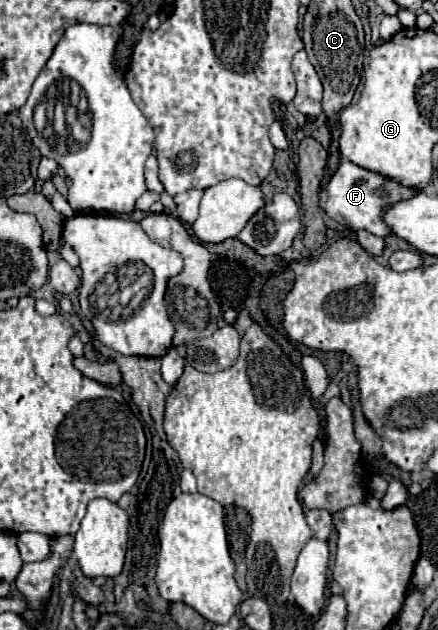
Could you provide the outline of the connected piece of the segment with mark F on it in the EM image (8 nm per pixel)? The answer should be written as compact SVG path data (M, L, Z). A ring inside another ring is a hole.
M342 161L334 177L320 191L320 207L330 219L352 231L366 229L378 237L386 237L390 229L382 225L382 205L390 205L394 201L400 201L402 197L412 197L414 193L418 193L418 189L402 189L402 185L386 181L386 177L378 177L378 173L370 173L366 169L358 169L358 165L350 161Z

